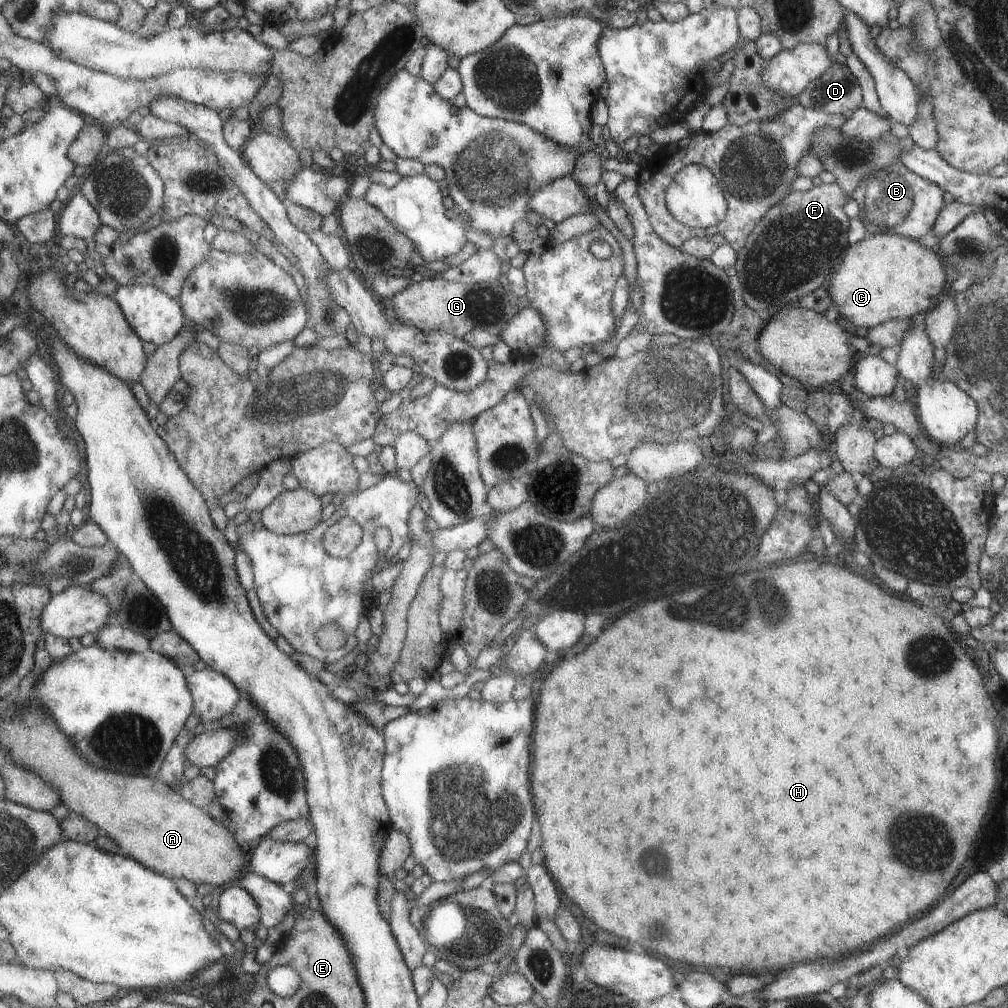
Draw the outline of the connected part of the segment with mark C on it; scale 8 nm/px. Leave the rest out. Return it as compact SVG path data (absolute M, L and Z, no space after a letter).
M871 232L871 236L847 248L839 270L831 278L829 296L839 306L841 316L849 318L851 324L855 326L867 328L864 337L869 340L870 344L889 348L899 345L903 336L907 334L909 317L919 312L927 312L940 300L941 294L946 292L950 276L948 272L943 272L944 267L937 253L923 248L917 241L893 233L875 234Z

